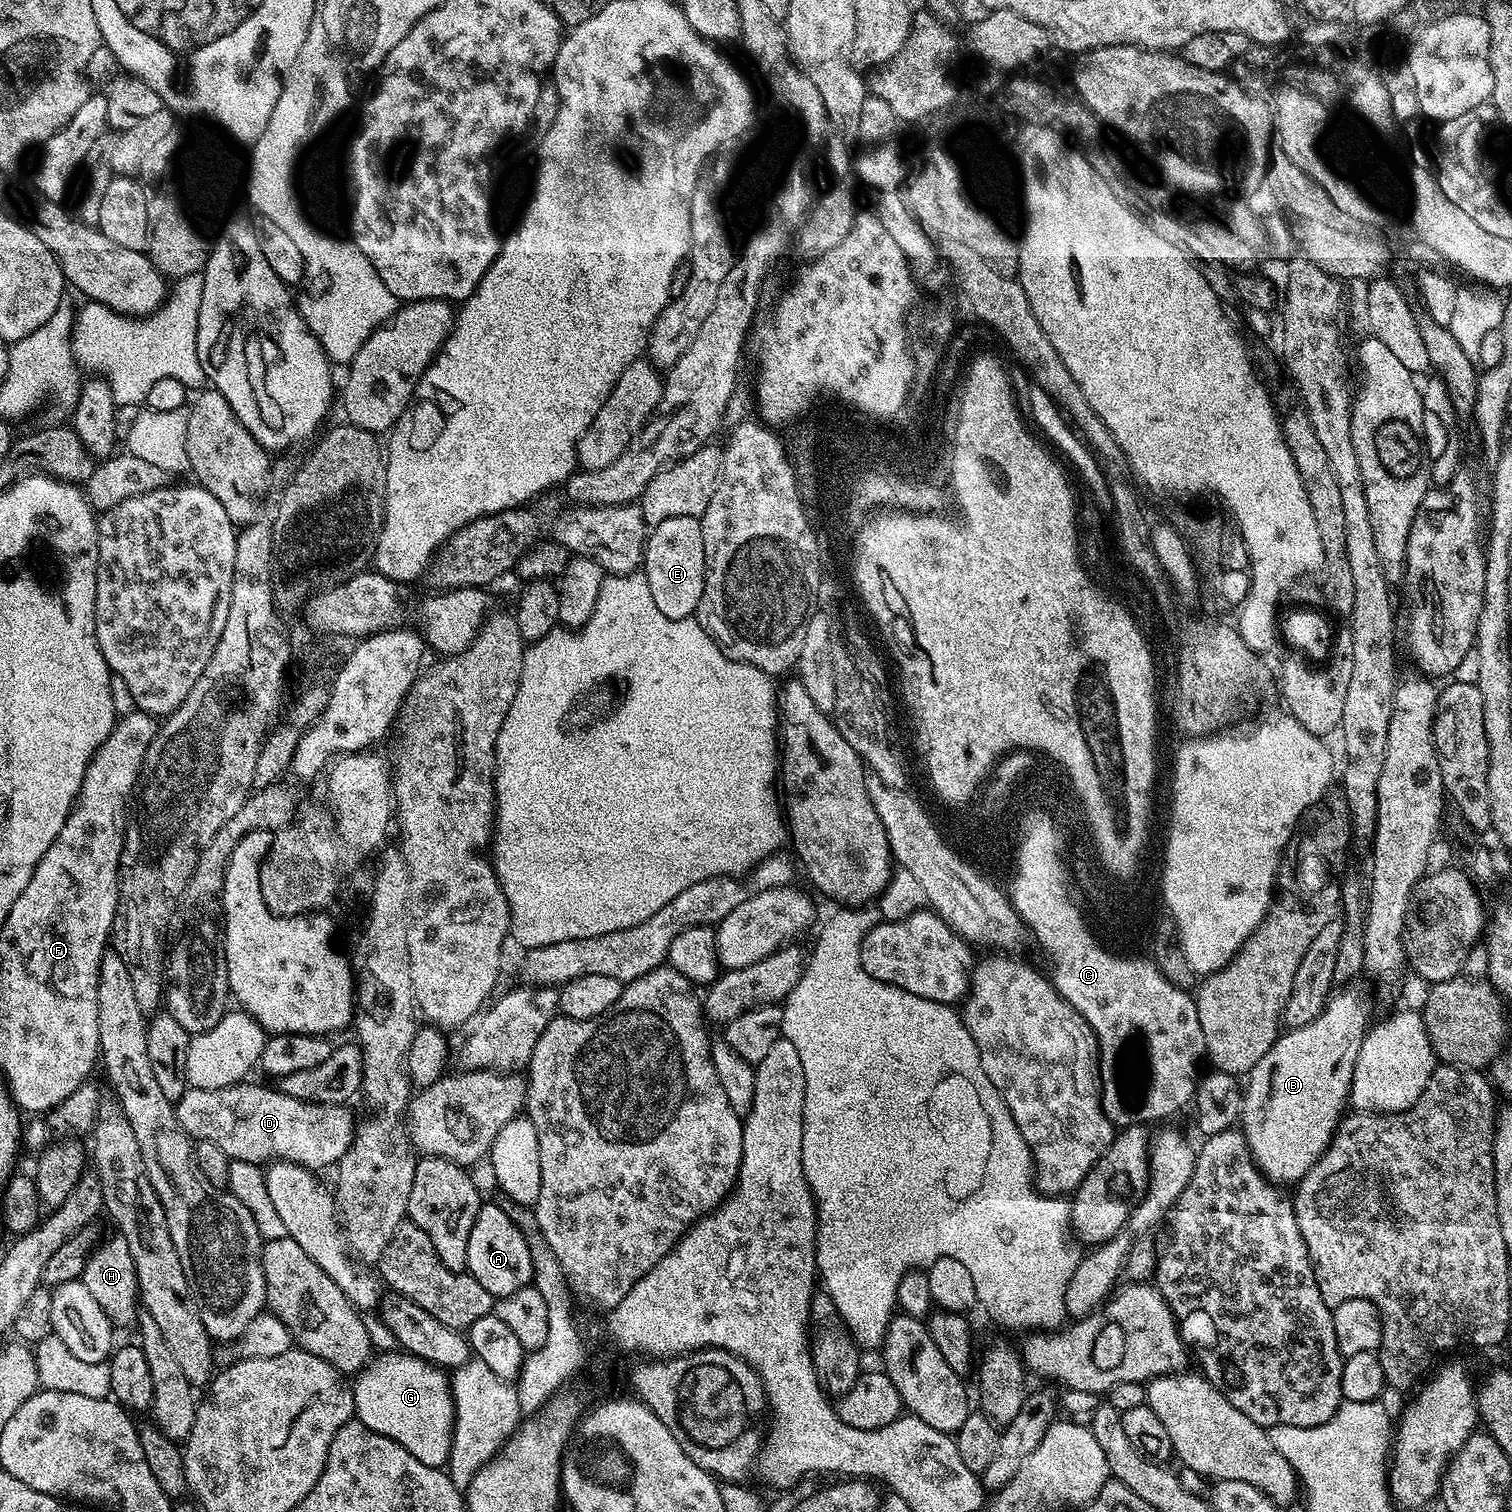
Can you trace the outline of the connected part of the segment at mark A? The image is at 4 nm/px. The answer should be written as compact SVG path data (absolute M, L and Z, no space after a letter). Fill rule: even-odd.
M496 1202L481 1203L478 1218L474 1218L474 1230L470 1230L470 1242L466 1242L466 1262L468 1275L482 1282L482 1286L485 1290L490 1290L494 1298L509 1296L514 1294L514 1290L522 1290L533 1283L530 1247L527 1246L523 1230L518 1228Z

